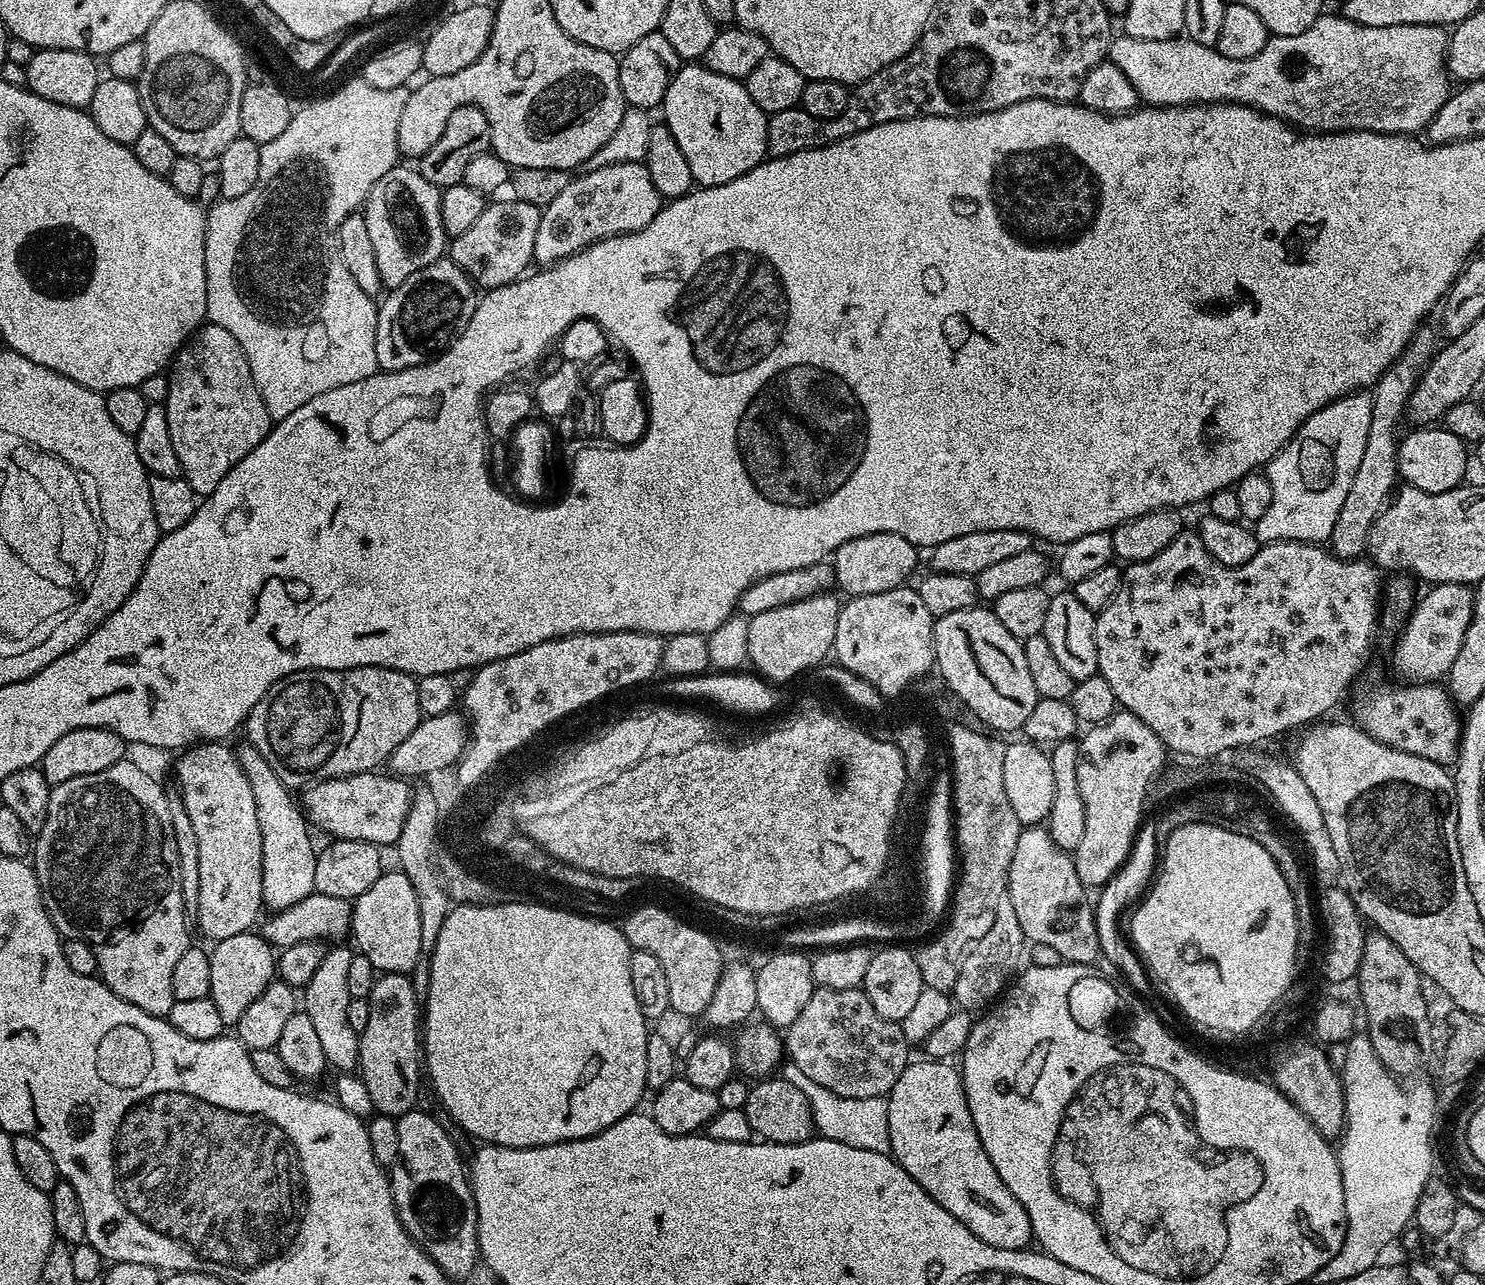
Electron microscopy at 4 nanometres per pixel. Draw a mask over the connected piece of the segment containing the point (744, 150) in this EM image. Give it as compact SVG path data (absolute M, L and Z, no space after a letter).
M688 62L672 76L670 86L664 95L662 105L662 122L674 134L674 142L682 149L682 155L690 165L690 174L699 187L722 186L726 182L734 182L734 178L742 178L754 166L758 166L768 156L766 146L766 126L769 113L763 112L750 98L747 83L726 78L722 74L714 74L714 70L704 67L700 62Z

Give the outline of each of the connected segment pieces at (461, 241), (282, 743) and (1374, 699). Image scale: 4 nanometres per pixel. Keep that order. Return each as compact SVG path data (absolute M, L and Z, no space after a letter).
M515 198L500 200L497 204L489 203L478 214L474 226L466 230L466 234L458 234L450 244L450 259L463 270L467 276L472 277L473 285L481 289L501 288L507 284L513 284L521 276L529 271L528 264L533 263L532 255L534 254L534 238L538 234L538 222L542 208L538 205L524 202Z
M362 666L338 670L291 672L286 678L274 682L270 690L252 707L247 718L247 743L252 744L266 758L266 763L287 788L303 790L322 780L337 780L343 776L357 776L359 772L379 769L392 751L410 735L422 719L418 706L417 677L393 668Z
M1400 682L1397 688L1380 688L1370 693L1368 701L1357 706L1354 720L1363 732L1386 746L1452 766L1460 753L1462 731L1462 716L1456 711L1447 687L1436 682Z

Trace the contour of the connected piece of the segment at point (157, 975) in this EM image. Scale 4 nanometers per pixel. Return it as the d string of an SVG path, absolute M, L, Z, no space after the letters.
M129 762L106 766L106 770L98 770L98 774L82 774L82 778L70 778L70 782L55 785L49 794L49 809L46 811L46 822L34 840L34 867L36 880L40 883L40 893L44 899L44 908L56 923L56 928L64 928L64 938L84 940L94 950L94 968L99 979L118 998L138 1006L138 1010L146 1010L151 1016L167 1017L174 1006L174 965L178 958L190 946L188 940L189 917L184 913L182 887L179 881L178 847L174 840L174 829L167 810L169 793L144 768Z

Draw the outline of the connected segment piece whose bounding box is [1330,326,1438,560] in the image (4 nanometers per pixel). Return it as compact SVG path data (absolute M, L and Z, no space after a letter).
M1428 326L1421 327L1412 343L1405 348L1404 353L1381 374L1371 389L1372 413L1370 414L1370 434L1366 438L1366 450L1362 450L1362 462L1358 462L1354 482L1350 482L1346 502L1342 502L1338 522L1334 522L1334 530L1330 537L1330 551L1339 560L1355 560L1365 555L1370 526L1374 526L1378 514L1389 503L1390 497L1397 487L1396 445L1398 435L1396 436L1396 427L1399 426L1400 419L1406 416L1408 399L1422 369L1427 366L1437 351L1438 343L1436 344L1435 334L1428 329Z

